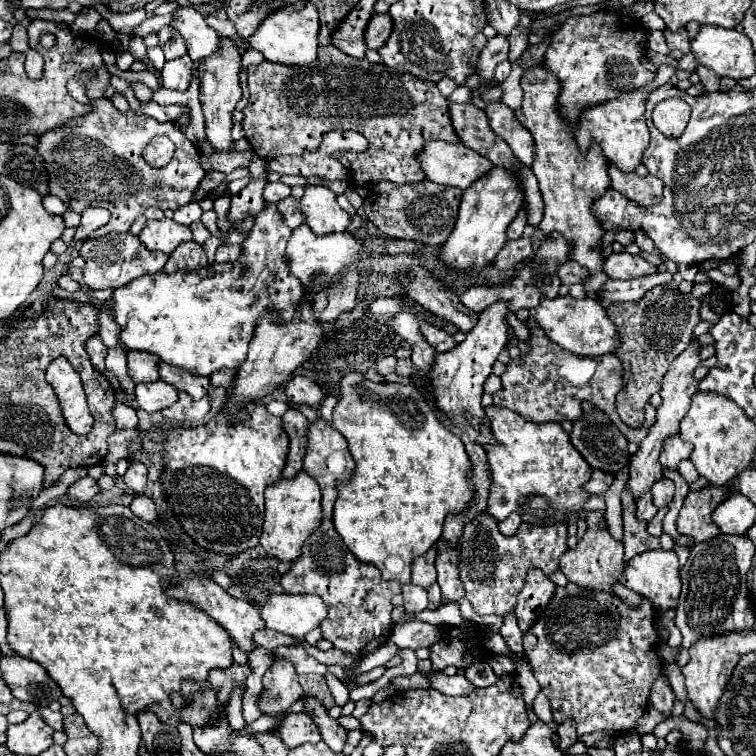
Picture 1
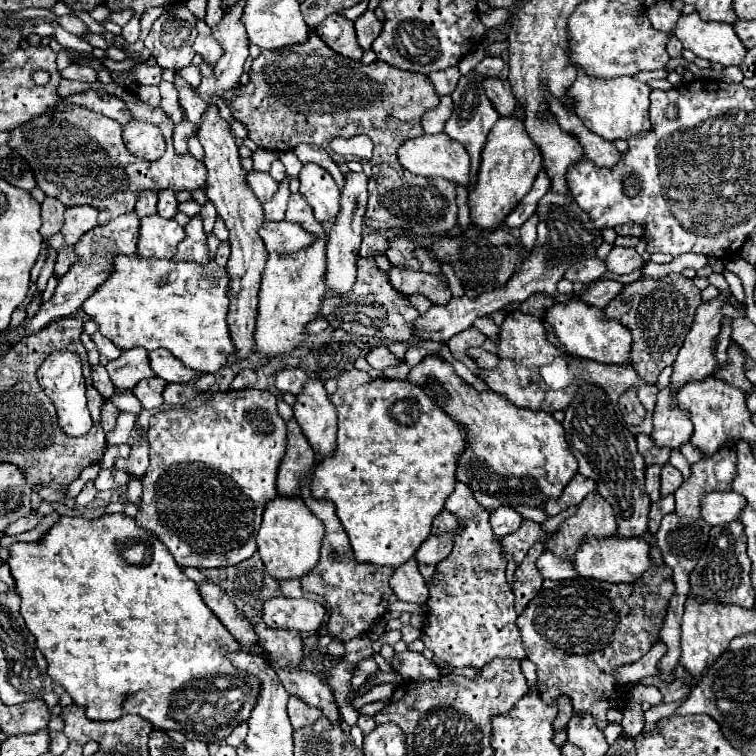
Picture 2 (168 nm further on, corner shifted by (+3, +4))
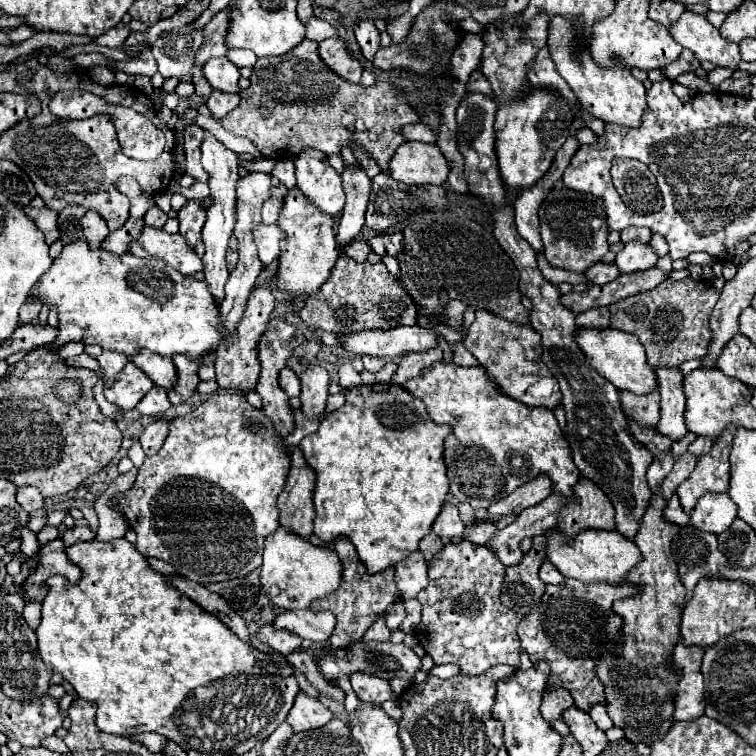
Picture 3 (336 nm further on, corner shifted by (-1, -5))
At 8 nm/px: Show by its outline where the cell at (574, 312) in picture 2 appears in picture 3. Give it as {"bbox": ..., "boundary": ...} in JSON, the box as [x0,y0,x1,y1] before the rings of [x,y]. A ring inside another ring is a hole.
{"bbox":[576,328,658,396],"boundary":[[[614,328],[578,330],[576,342],[578,342],[580,350],[584,350],[586,362],[592,368],[596,368],[600,374],[604,374],[604,378],[608,378],[618,390],[626,390],[626,392],[632,392],[638,396],[658,390],[658,378],[654,374],[656,370],[652,366],[648,366],[646,352],[640,346],[640,340],[636,336],[622,332],[622,330],[614,330]]]}

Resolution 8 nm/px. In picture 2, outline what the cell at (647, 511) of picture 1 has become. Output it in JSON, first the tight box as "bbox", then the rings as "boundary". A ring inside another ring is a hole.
{"bbox":[646,465,660,503],"boundary":[[[650,465],[646,467],[646,495],[650,497],[652,503],[660,499],[660,465]]]}

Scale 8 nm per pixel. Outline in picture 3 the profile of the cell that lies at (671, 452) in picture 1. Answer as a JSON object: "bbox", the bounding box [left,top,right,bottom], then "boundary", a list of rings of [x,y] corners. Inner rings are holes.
{"bbox":[656,366,688,440],"boundary":[[[662,366],[656,370],[660,384],[660,422],[658,430],[672,440],[680,440],[688,434],[684,424],[686,398],[682,392],[682,372],[680,368]]]}

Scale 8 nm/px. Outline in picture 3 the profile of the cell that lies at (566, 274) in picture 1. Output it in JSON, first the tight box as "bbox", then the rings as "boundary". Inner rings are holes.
{"bbox":[586,262,620,286],"boundary":[[[598,262],[596,266],[592,266],[592,268],[586,272],[586,276],[588,276],[590,284],[602,286],[602,284],[608,284],[608,282],[616,280],[616,278],[620,276],[620,270],[616,268],[616,264],[602,264],[602,262]]]}

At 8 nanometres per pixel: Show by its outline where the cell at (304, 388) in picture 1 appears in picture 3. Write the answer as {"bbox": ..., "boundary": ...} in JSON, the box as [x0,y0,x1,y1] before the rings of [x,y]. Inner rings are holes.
{"bbox":[280,368,300,398],"boundary":[[[290,368],[280,370],[280,388],[288,394],[288,398],[300,396],[300,380]]]}

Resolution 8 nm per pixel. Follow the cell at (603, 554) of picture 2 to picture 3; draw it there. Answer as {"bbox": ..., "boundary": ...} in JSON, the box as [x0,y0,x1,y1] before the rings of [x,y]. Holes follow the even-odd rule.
{"bbox":[546,526,642,584],"boundary":[[[554,526],[552,530],[546,532],[548,536],[548,550],[546,556],[548,560],[566,576],[566,578],[576,578],[584,584],[588,582],[604,582],[604,584],[620,584],[622,578],[632,570],[640,560],[642,554],[636,548],[636,544],[628,538],[624,538],[618,530],[582,530],[578,536],[568,538],[564,532]]]}

